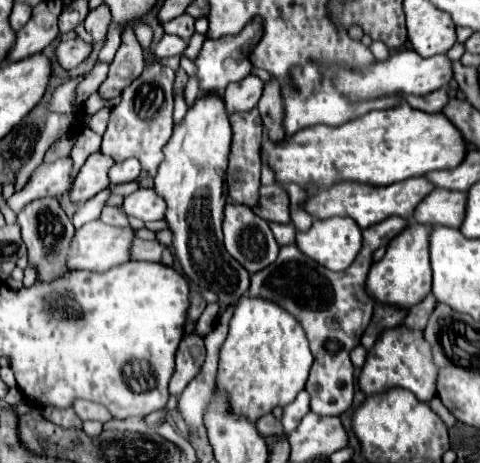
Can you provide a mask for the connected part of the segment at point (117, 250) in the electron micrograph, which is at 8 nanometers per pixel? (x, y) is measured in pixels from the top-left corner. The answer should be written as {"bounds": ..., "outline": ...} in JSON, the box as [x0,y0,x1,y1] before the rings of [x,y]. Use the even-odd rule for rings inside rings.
{"bounds":[66,220,132,272],"outline":[[[94,220],[76,230],[66,256],[66,266],[70,270],[106,272],[128,260],[132,240],[132,228],[110,228],[108,224]]]}

